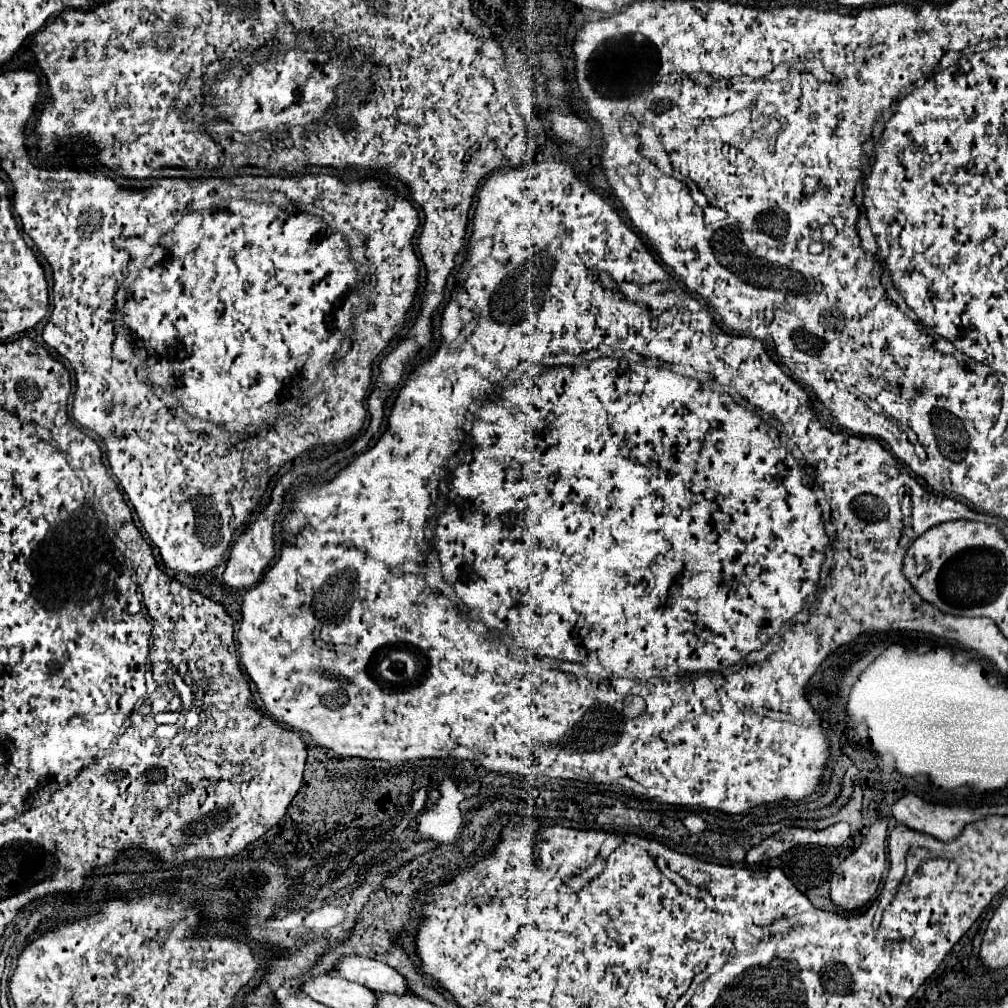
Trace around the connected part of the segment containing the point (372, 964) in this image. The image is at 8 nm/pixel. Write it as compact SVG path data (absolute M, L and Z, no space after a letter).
M342 955L336 961L338 975L344 979L356 981L372 991L386 991L386 993L408 993L406 979L388 967L386 963L380 963L370 957L360 957L360 955Z

